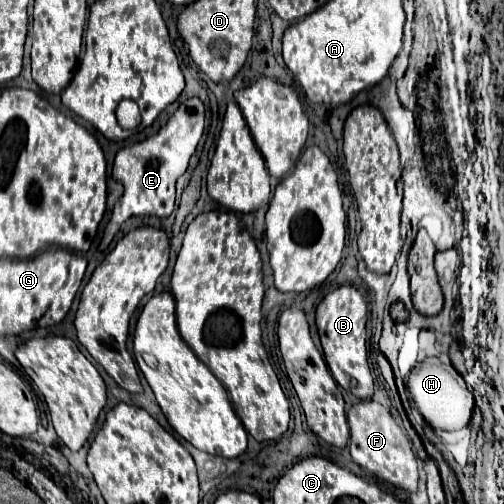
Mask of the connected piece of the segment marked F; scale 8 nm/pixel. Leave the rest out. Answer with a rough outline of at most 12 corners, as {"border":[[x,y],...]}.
{"border":[[386,407],[348,411],[350,455],[372,475],[418,489],[412,443]]}

